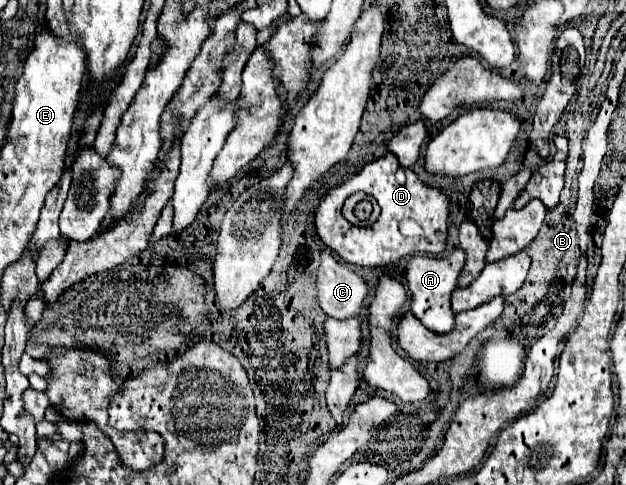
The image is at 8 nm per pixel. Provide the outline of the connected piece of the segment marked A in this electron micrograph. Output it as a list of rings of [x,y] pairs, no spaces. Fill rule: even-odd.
[[[454,249],[450,255],[444,257],[430,257],[430,255],[414,255],[406,263],[406,281],[410,291],[410,311],[418,317],[428,329],[436,333],[448,333],[454,327],[454,313],[450,309],[450,295],[456,289],[458,275],[464,267],[464,251]]]

